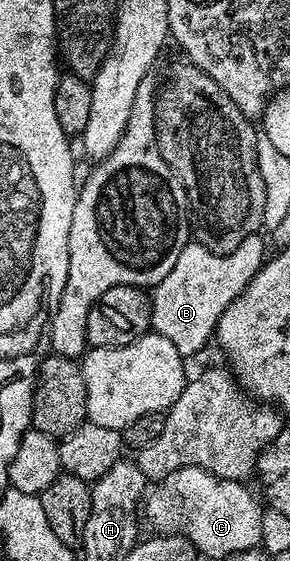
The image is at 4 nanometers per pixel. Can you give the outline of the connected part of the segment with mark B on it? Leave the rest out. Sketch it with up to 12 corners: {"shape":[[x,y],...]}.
{"shape":[[259,234],[189,241],[151,288],[152,326],[185,357],[266,262]]}

